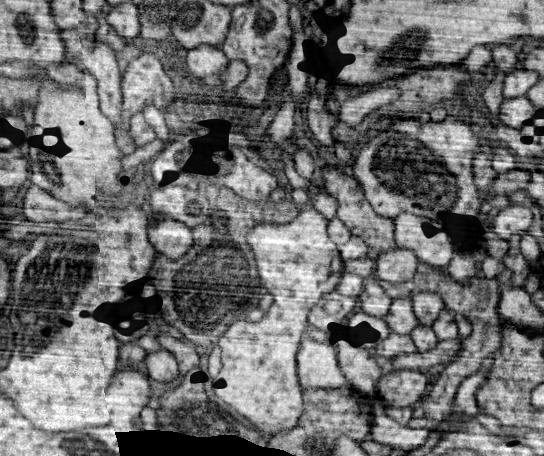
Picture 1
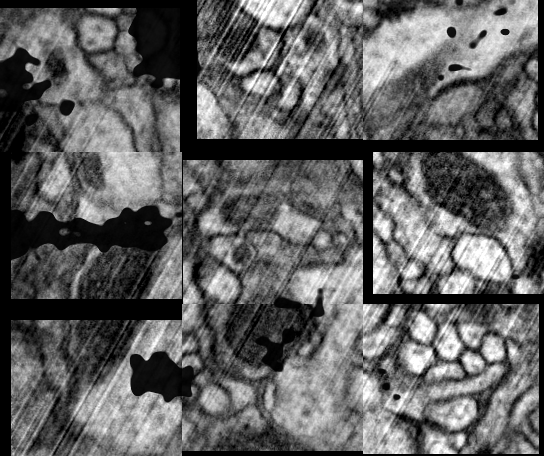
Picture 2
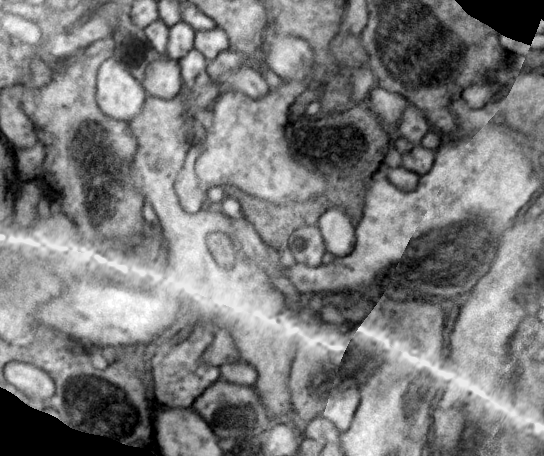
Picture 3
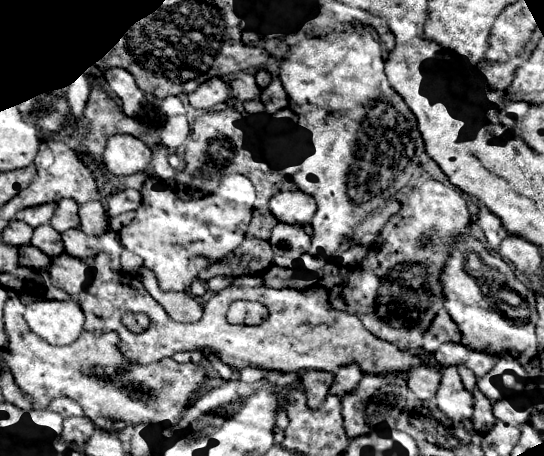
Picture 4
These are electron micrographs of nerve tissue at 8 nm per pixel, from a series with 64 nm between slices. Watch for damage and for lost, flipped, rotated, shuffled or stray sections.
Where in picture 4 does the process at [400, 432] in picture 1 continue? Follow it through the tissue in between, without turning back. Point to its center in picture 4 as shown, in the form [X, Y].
[12, 149]

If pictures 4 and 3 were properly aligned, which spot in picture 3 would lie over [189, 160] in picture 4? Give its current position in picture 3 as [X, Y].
[322, 119]

